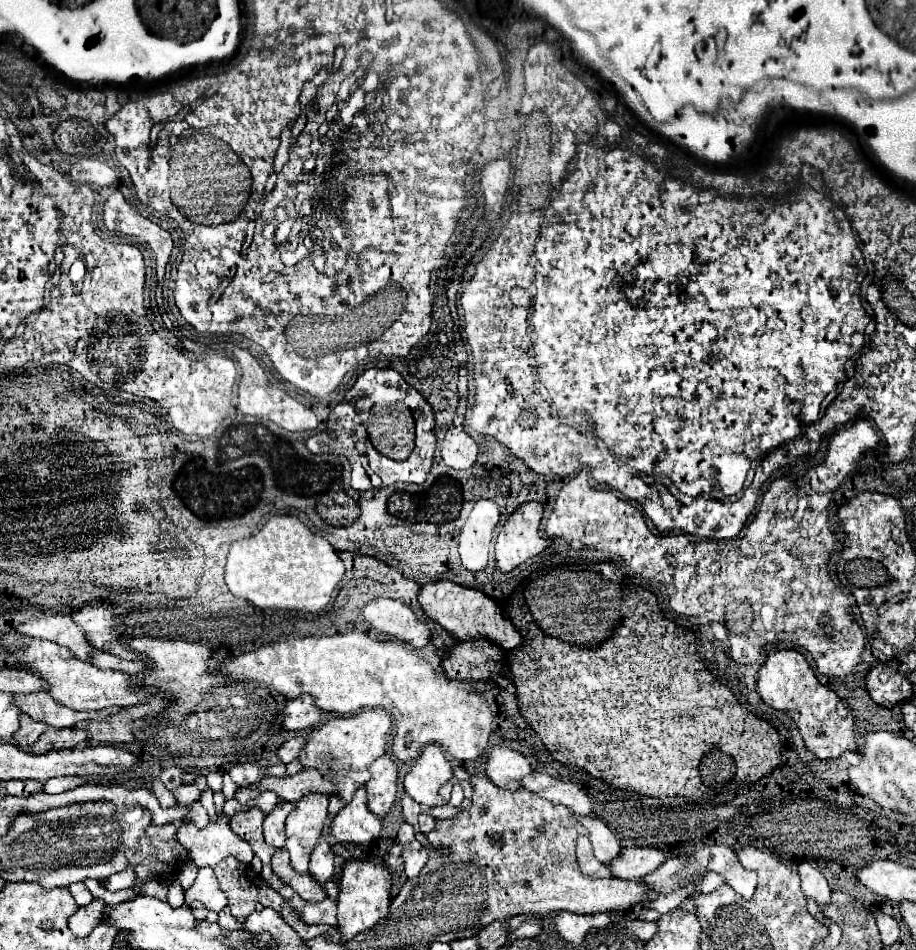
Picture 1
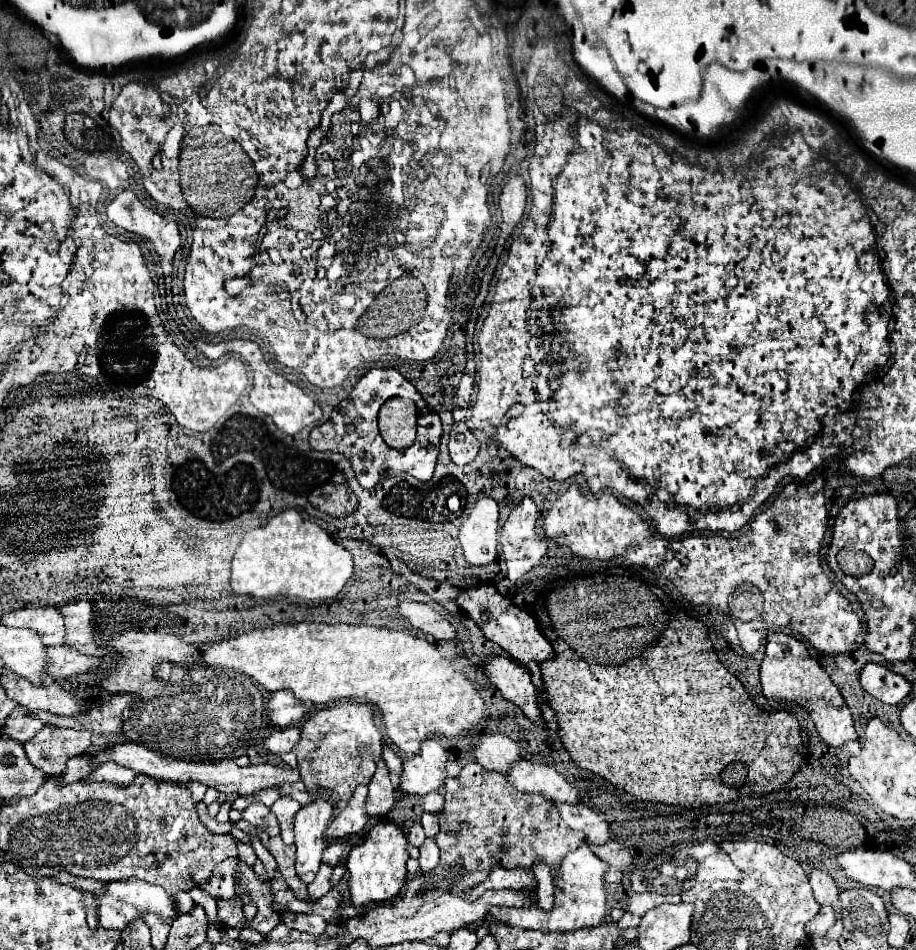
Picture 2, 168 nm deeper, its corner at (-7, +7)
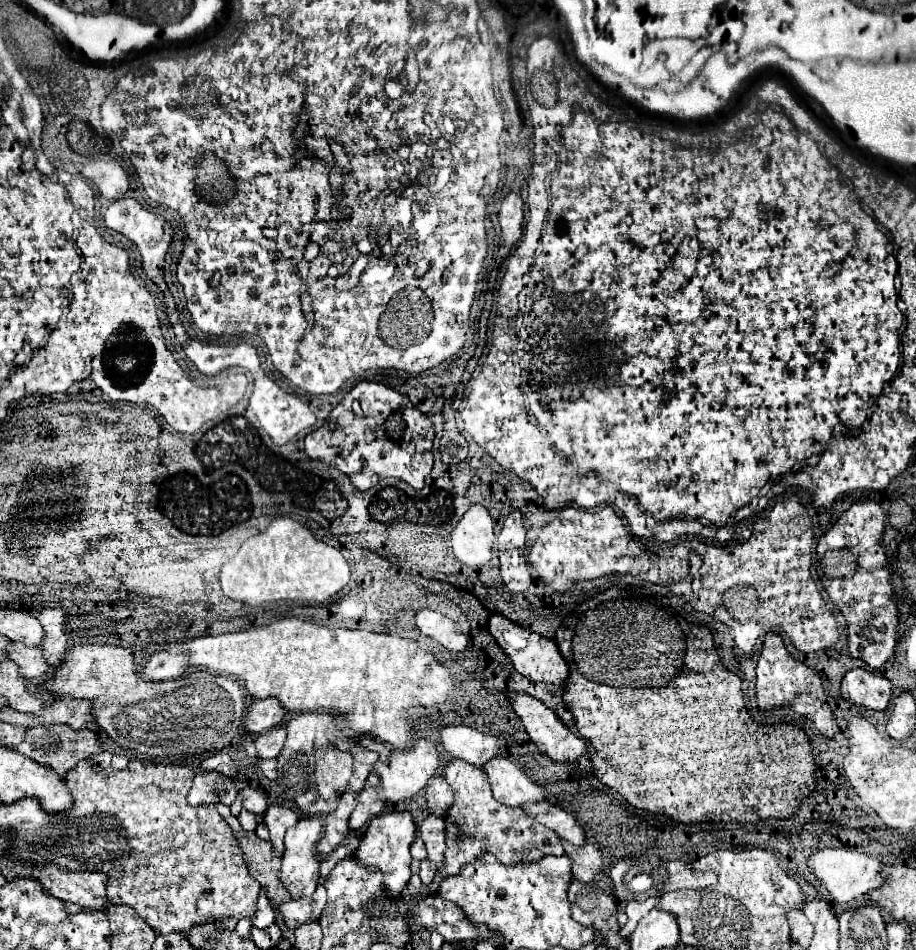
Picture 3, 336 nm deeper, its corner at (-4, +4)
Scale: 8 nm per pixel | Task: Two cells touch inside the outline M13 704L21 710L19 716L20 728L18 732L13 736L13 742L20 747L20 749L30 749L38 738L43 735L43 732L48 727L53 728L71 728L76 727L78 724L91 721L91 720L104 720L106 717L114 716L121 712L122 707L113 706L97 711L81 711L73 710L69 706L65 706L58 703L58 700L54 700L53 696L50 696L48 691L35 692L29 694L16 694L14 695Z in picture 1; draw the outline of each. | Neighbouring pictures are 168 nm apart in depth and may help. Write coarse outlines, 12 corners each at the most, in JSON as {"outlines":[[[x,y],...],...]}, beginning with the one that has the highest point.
{"outlines":[[[48,691],[14,695],[13,704],[47,727],[71,728],[121,712],[73,710]],[[21,713],[13,742],[30,749],[47,726]]]}

